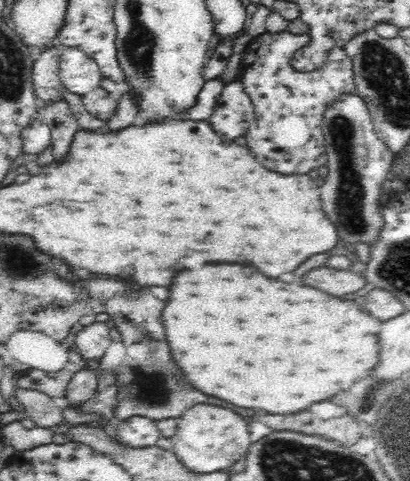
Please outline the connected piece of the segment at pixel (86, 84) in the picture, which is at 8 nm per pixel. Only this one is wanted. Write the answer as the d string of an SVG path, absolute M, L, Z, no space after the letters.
M62 47L59 75L66 91L81 96L100 87L105 77L96 60L78 47Z

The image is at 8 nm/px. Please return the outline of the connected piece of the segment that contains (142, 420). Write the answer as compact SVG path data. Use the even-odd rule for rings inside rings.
M133 417L128 420L114 421L116 437L128 446L156 446L163 438L157 421L145 417Z

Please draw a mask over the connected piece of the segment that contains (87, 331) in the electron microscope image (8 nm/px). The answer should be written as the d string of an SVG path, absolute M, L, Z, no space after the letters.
M92 322L76 334L75 347L88 360L100 359L112 343L112 322Z

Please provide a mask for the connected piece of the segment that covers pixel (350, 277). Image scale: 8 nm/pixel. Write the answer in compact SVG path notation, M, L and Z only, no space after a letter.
M326 264L310 268L302 276L304 284L312 284L318 288L326 288L326 292L334 292L336 296L354 292L366 284L364 276L358 275L348 269L340 270Z

